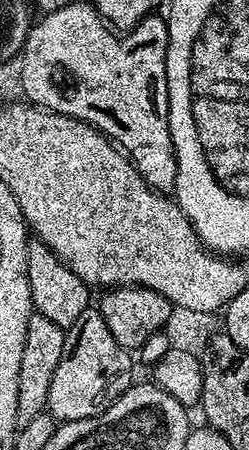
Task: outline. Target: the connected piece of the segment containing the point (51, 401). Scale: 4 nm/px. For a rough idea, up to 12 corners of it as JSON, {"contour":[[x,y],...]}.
{"contour":[[97,308],[66,330],[48,412],[98,418],[135,385],[135,359]]}

